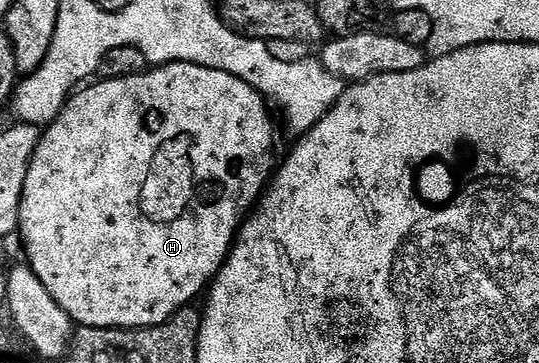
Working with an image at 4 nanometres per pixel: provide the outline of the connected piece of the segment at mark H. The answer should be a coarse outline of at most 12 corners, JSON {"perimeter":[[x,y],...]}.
{"perimeter":[[182,61],[40,134],[28,264],[86,329],[202,296],[270,106]]}

